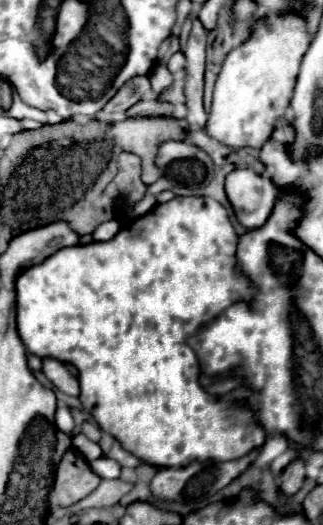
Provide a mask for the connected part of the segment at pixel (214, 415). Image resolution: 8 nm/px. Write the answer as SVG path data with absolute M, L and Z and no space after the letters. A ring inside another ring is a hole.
M175 196L173 200L165 204L157 204L149 214L139 216L131 222L133 228L125 226L117 232L115 238L107 242L91 242L91 244L77 244L61 248L59 252L51 254L47 260L43 260L37 266L31 266L17 278L17 331L27 348L29 354L35 354L39 358L55 358L61 362L69 362L79 370L79 386L81 394L79 400L87 412L95 418L95 422L101 426L101 430L109 432L119 440L119 444L143 460L145 464L153 466L167 466L167 468L181 468L187 466L193 460L235 460L239 456L245 456L249 450L263 446L267 434L261 428L255 412L249 404L235 406L235 402L219 402L217 396L203 390L199 384L199 360L195 358L195 350L189 344L189 338L193 338L203 324L209 324L215 320L223 310L227 310L231 304L237 304L239 300L253 304L255 300L255 284L239 272L239 264L235 260L235 248L239 244L239 236L229 220L227 210L213 198L207 196Z

